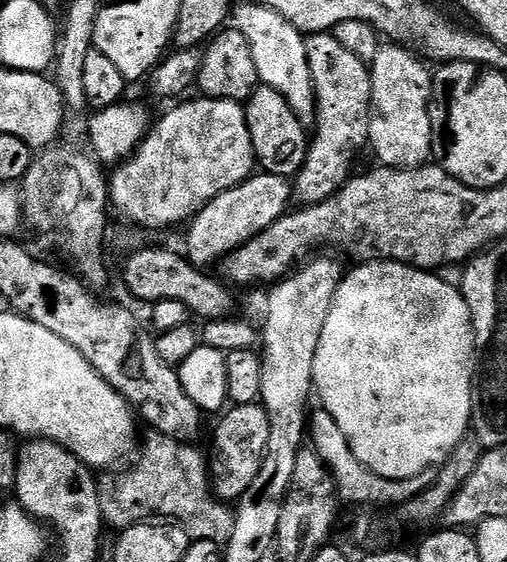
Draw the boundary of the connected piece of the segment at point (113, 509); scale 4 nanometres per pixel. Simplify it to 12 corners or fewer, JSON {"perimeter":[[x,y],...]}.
{"perimeter":[[144,434],[137,473],[105,475],[101,520],[164,519],[229,540],[234,510],[192,444]]}

